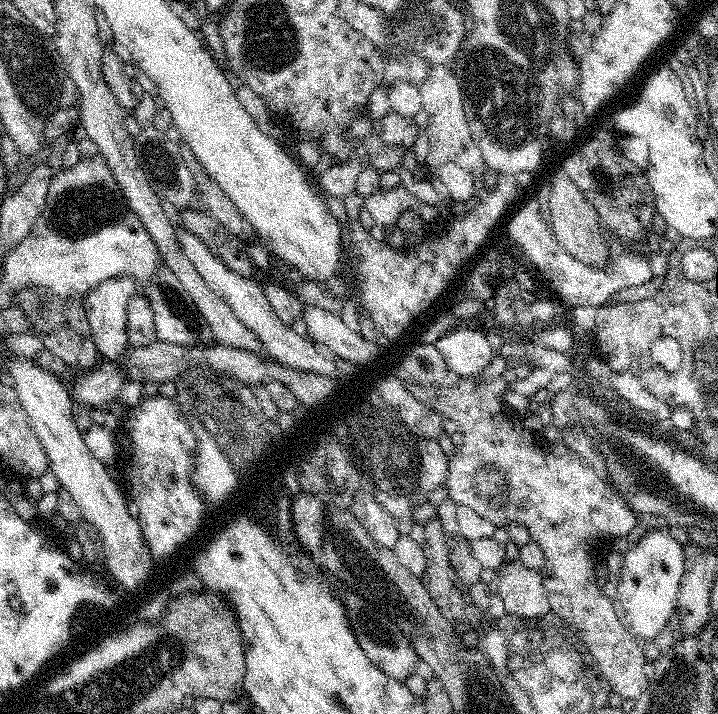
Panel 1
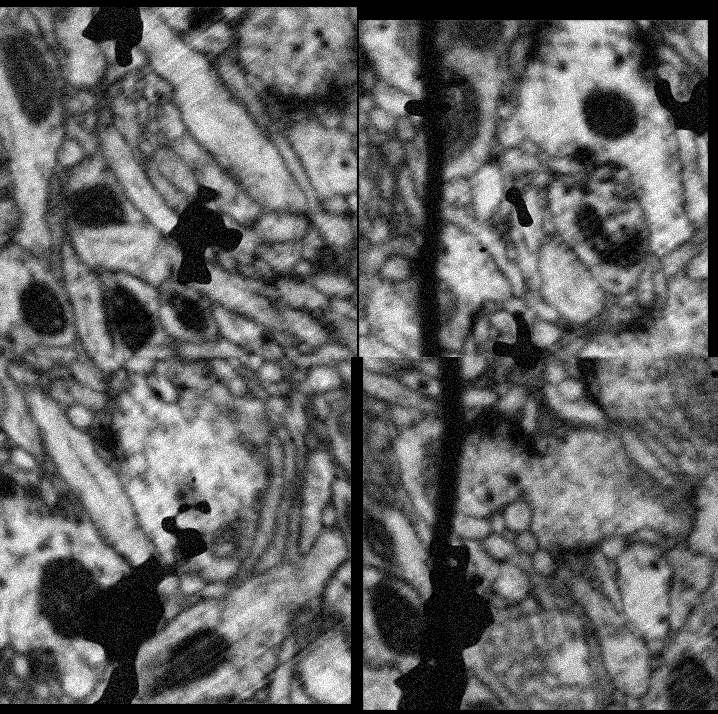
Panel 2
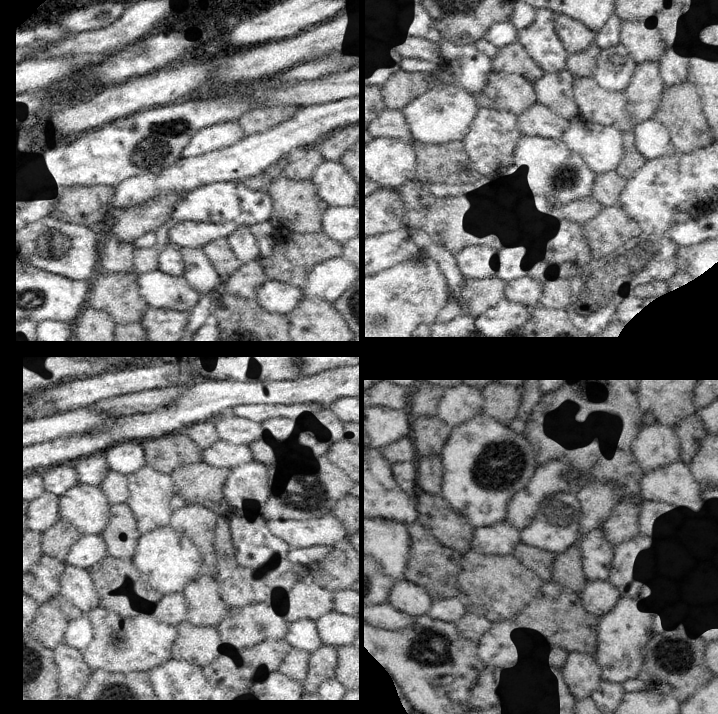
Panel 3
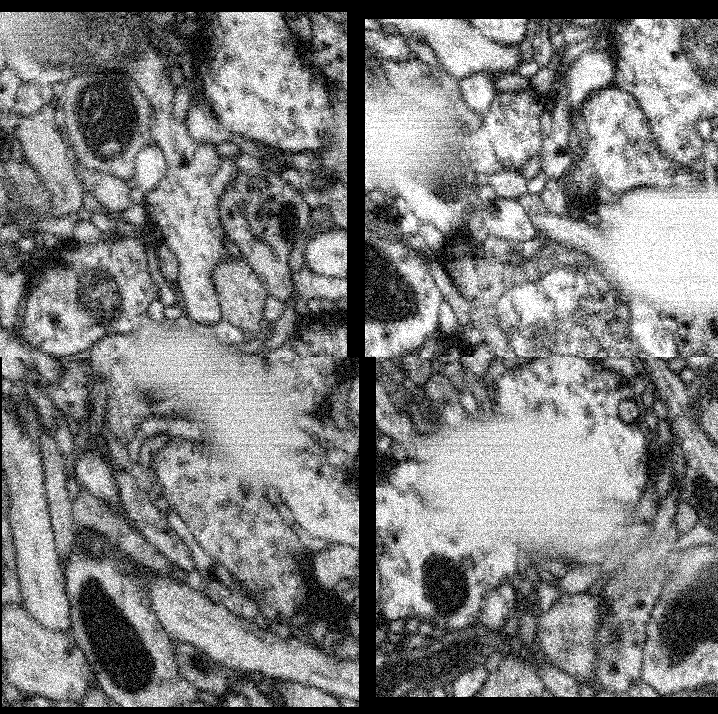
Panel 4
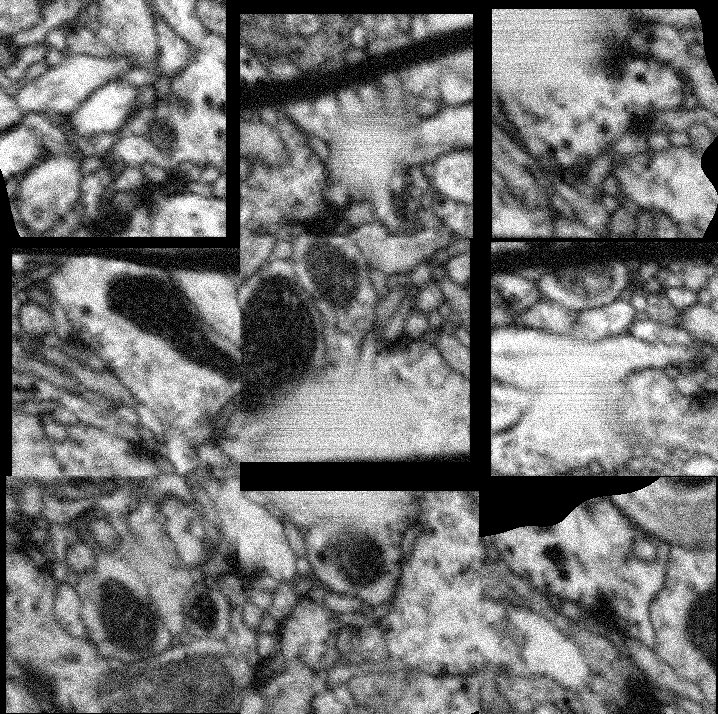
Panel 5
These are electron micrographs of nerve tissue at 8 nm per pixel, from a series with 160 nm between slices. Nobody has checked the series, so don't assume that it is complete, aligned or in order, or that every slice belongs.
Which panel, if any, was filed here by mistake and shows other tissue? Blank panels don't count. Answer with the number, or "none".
3

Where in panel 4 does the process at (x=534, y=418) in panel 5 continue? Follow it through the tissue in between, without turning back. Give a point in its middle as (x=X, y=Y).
(x=103, y=290)

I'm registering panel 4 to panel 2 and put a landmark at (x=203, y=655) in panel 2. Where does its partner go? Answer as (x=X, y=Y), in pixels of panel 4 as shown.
(x=568, y=648)

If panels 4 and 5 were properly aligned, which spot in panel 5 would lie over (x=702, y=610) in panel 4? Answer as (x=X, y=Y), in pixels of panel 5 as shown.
(x=266, y=347)

